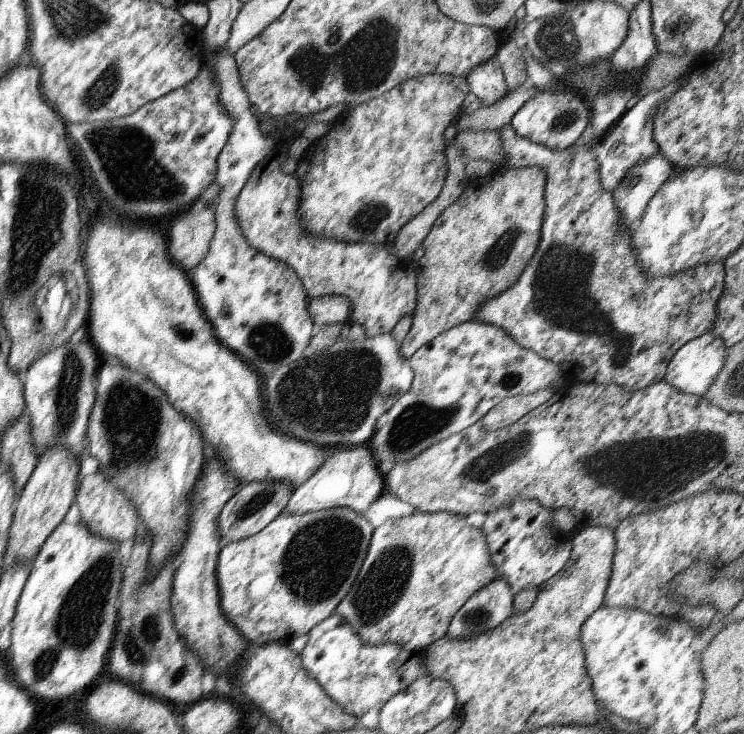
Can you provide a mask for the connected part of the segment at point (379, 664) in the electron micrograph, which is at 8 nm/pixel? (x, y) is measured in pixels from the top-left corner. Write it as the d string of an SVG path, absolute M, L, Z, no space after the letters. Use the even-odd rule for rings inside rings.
M334 612L315 624L306 637L307 642L299 654L305 672L345 714L351 716L363 716L369 710L379 712L391 696L405 690L413 680L429 675L425 670L424 649L408 651L397 644L365 644Z

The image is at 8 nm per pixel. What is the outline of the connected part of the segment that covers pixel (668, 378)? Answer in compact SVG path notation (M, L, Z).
M707 331L689 342L685 342L681 348L677 349L669 360L662 379L669 386L675 386L683 394L703 396L707 392L707 388L711 386L713 376L719 372L719 368L725 362L727 347L728 345L723 346L723 341L719 337L713 336L710 331Z

